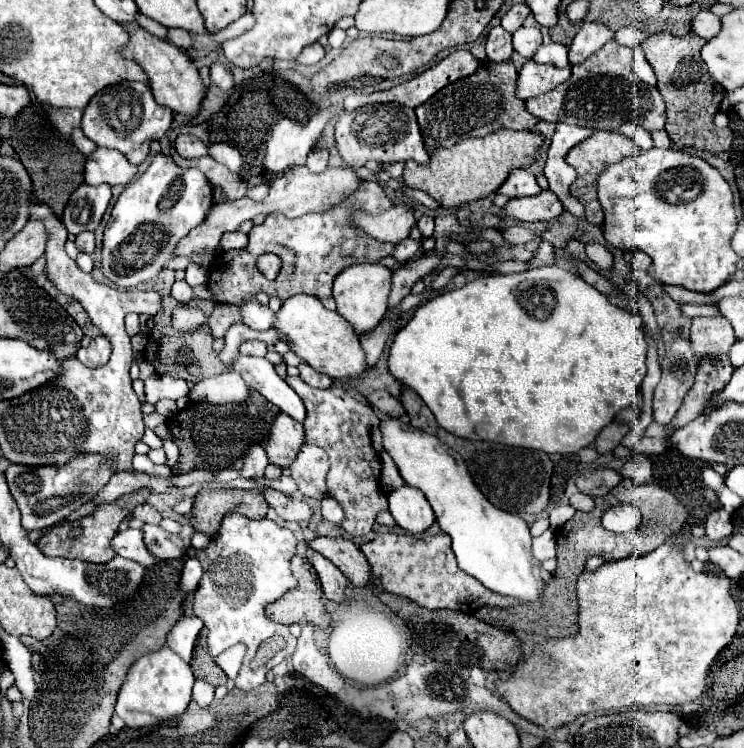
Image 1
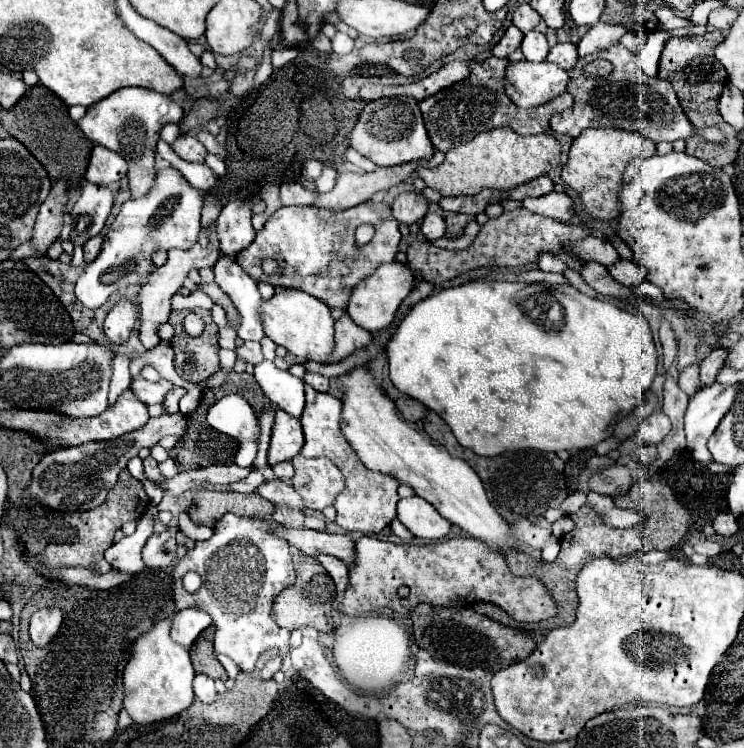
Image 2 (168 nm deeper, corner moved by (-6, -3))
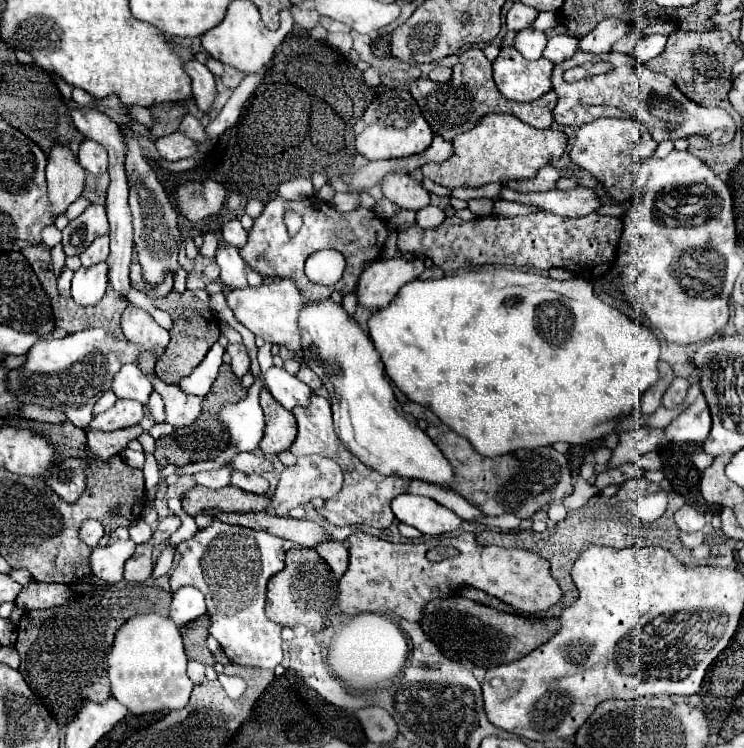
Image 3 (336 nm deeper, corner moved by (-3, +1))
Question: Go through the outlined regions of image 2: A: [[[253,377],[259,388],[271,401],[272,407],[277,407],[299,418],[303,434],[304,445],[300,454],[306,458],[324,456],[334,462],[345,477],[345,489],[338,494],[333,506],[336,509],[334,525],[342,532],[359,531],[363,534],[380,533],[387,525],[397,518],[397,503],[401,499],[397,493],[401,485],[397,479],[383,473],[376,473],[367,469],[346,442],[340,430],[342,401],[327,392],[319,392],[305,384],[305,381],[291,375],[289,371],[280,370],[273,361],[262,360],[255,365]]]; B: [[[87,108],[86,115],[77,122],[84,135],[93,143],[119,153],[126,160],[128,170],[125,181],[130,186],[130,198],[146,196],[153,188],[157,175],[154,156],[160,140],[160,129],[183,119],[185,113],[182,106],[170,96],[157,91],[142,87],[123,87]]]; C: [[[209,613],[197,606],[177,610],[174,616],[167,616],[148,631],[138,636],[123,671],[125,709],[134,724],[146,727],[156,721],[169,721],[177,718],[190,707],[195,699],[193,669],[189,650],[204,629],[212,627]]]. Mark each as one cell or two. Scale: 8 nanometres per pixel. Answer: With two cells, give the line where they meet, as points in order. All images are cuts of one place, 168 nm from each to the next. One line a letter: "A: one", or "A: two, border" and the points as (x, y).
A: two, border (305, 384), (304, 405), (299, 417)
B: one
C: two, border (173, 616), (170, 624), (171, 638), (188, 650)

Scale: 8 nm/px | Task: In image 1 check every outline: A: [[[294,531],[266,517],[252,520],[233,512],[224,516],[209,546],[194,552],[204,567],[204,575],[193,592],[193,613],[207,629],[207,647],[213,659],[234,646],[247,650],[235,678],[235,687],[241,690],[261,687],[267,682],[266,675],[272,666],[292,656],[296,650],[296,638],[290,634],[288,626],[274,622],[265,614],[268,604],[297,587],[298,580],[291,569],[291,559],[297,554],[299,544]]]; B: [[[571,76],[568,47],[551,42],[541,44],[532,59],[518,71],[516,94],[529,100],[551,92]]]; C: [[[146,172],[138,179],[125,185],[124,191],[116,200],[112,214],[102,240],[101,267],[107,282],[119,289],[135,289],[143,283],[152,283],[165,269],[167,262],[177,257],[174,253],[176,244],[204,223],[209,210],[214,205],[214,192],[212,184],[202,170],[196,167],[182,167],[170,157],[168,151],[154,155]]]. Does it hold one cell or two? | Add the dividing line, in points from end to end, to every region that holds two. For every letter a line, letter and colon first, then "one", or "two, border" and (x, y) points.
A: one
B: two, border (530, 59), (537, 63), (549, 63), (558, 67), (568, 65)
C: one

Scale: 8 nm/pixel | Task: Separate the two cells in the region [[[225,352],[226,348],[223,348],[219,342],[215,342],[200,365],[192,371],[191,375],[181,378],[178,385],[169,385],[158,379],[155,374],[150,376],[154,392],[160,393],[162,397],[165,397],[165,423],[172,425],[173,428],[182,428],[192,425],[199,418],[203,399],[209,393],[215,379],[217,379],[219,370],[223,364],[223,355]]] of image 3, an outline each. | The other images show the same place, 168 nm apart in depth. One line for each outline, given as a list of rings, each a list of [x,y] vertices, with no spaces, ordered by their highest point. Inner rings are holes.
[[[215,342],[192,374],[181,378],[178,383],[179,388],[184,390],[184,393],[205,398],[213,386],[213,382],[217,379],[225,352],[226,348],[223,348],[219,342]]]
[[[152,374],[150,379],[154,392],[165,397],[165,423],[173,428],[182,428],[192,425],[199,418],[203,397],[184,393],[178,385],[169,385],[158,379],[155,374]]]

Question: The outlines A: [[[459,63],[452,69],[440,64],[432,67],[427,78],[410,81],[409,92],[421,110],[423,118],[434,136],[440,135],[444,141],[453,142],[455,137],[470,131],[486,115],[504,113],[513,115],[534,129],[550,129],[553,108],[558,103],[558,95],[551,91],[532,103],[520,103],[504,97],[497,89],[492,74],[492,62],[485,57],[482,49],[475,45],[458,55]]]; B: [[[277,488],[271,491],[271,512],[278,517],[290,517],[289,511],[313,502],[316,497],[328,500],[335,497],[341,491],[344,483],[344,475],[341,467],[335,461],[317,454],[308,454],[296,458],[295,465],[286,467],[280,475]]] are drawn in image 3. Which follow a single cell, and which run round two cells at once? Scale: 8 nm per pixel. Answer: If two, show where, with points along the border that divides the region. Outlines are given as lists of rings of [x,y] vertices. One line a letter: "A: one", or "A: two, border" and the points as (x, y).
A: two, border (452, 69), (450, 78), (444, 82), (428, 79)
B: one

